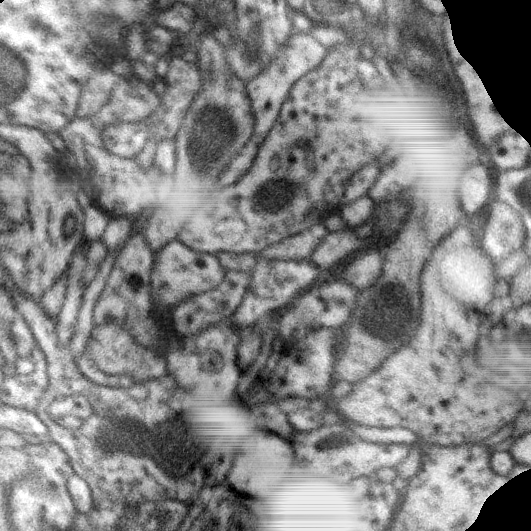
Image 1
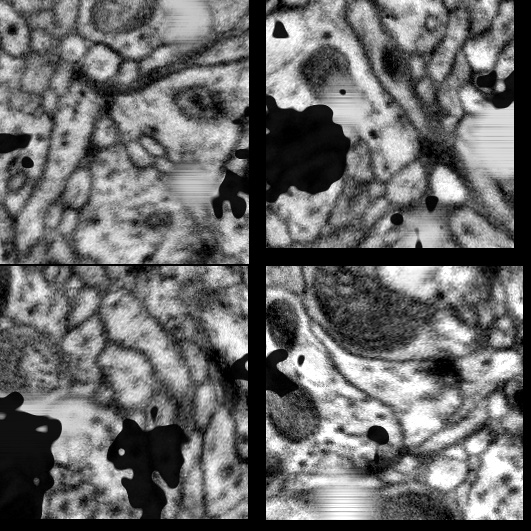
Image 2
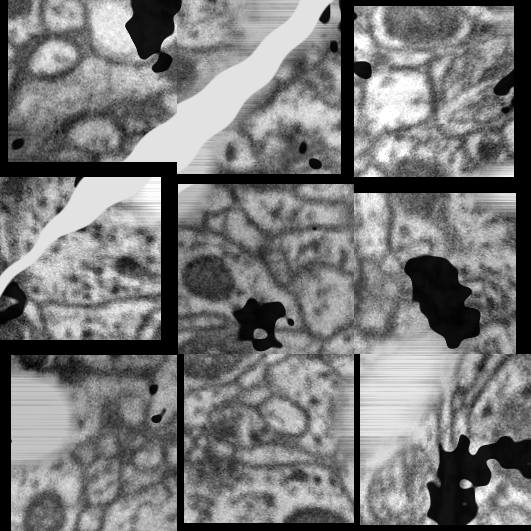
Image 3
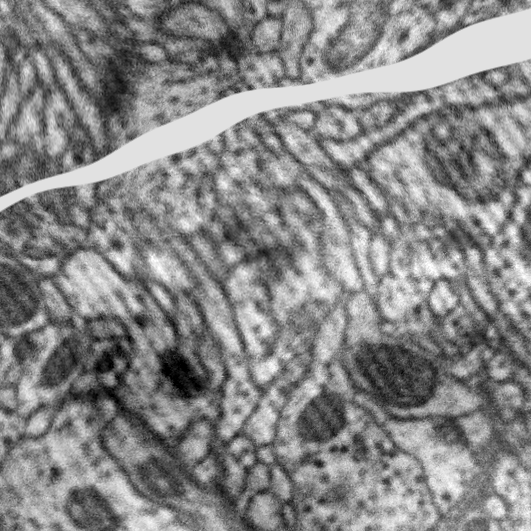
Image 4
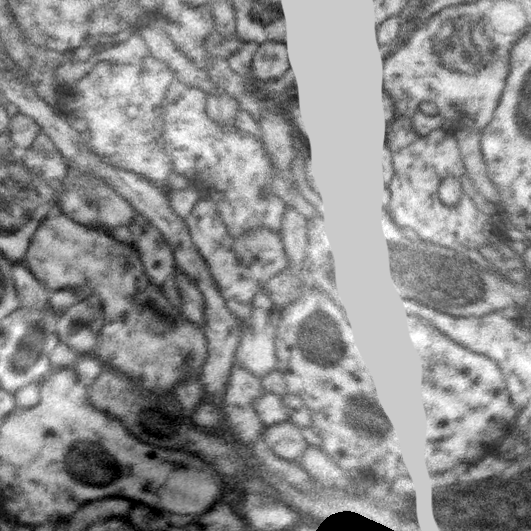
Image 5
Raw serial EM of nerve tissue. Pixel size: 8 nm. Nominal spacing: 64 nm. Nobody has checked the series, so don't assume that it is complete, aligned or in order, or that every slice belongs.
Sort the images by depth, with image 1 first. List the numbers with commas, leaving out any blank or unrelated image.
1, 3, 4, 5, 2

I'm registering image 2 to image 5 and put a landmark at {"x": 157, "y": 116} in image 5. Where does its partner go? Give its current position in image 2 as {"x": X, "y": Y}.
{"x": 220, "y": 296}

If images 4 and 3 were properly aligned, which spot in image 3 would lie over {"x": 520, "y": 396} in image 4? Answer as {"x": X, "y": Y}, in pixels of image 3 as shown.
{"x": 141, "y": 460}

